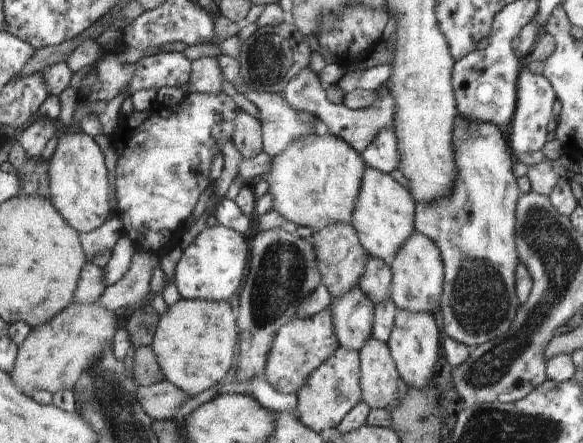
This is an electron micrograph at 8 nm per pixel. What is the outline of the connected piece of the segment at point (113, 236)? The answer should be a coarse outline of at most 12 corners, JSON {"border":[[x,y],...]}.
{"border":[[116,210],[105,225],[81,233],[91,258],[113,251],[124,237],[125,225]]}

